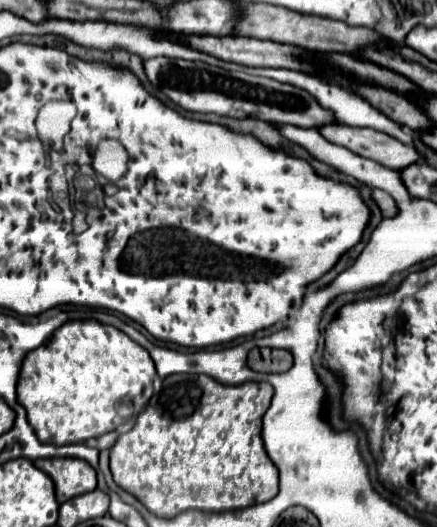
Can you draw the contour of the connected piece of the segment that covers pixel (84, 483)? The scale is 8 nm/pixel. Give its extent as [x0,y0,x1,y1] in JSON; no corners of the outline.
[34,458,96,504]

